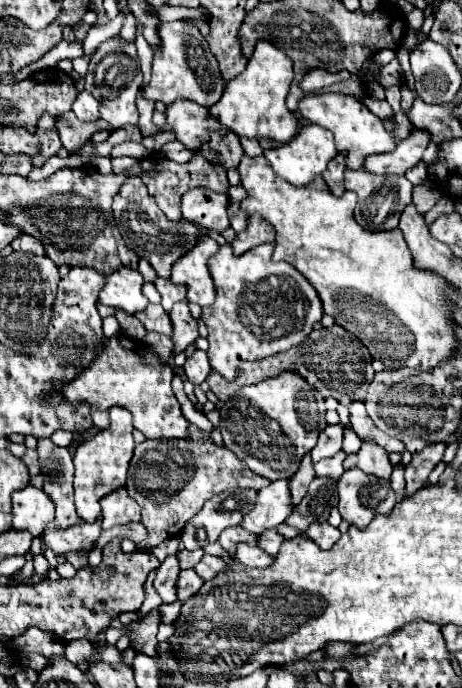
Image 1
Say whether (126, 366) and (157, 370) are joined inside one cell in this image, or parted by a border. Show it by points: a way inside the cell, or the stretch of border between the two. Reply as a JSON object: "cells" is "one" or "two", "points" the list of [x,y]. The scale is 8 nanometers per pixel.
{"cells":"one","points":[[142,373]]}

